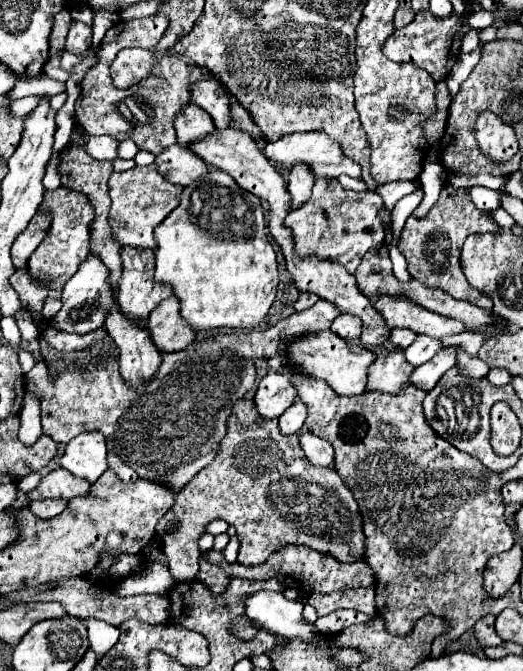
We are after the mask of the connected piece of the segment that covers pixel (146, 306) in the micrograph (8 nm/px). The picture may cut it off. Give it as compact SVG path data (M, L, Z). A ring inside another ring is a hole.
M123 247L121 259L123 259L123 275L121 275L121 281L117 283L117 303L119 303L119 311L131 323L145 323L147 317L149 317L149 313L163 299L167 299L173 293L173 289L169 285L155 283L155 279L153 279L153 271L155 271L155 255L153 255L153 249Z

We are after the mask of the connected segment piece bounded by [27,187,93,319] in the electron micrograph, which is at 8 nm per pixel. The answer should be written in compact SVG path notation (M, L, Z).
M59 187L55 191L45 193L43 203L39 205L39 211L49 213L51 223L49 223L45 239L39 243L39 247L29 257L27 271L39 285L47 287L49 291L49 295L43 301L41 315L49 315L51 319L61 309L61 289L65 281L75 275L77 267L89 255L89 225L93 223L93 207L89 205L89 199L83 193Z

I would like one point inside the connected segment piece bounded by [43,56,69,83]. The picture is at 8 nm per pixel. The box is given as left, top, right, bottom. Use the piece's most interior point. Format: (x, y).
(52, 67)

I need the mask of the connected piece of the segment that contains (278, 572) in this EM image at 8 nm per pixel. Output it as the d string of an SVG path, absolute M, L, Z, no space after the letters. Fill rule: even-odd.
M285 545L281 547L277 553L273 553L273 557L269 557L269 561L261 563L261 565L229 565L223 557L221 551L217 549L209 549L205 553L205 559L211 565L217 565L225 571L227 577L247 577L247 579L257 579L257 581L267 581L267 579L277 579L281 583L281 587L285 589L297 589L305 595L311 593L333 593L333 591L345 591L345 589L359 589L359 587L375 587L377 577L373 575L371 565L361 557L355 563L339 563L335 557L327 555L327 553L317 553L313 549L305 547L295 547L295 545Z

